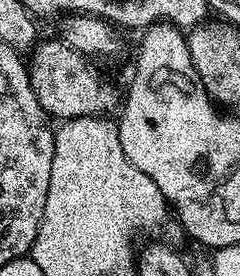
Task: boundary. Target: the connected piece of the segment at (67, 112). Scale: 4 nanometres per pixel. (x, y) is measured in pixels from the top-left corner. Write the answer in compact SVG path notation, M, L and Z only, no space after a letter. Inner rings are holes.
M61 38L40 39L36 43L29 56L31 85L48 117L55 119L56 116L56 121L62 122L82 116L107 116L120 107L120 89L118 92L91 64L94 63L88 57L73 50Z

